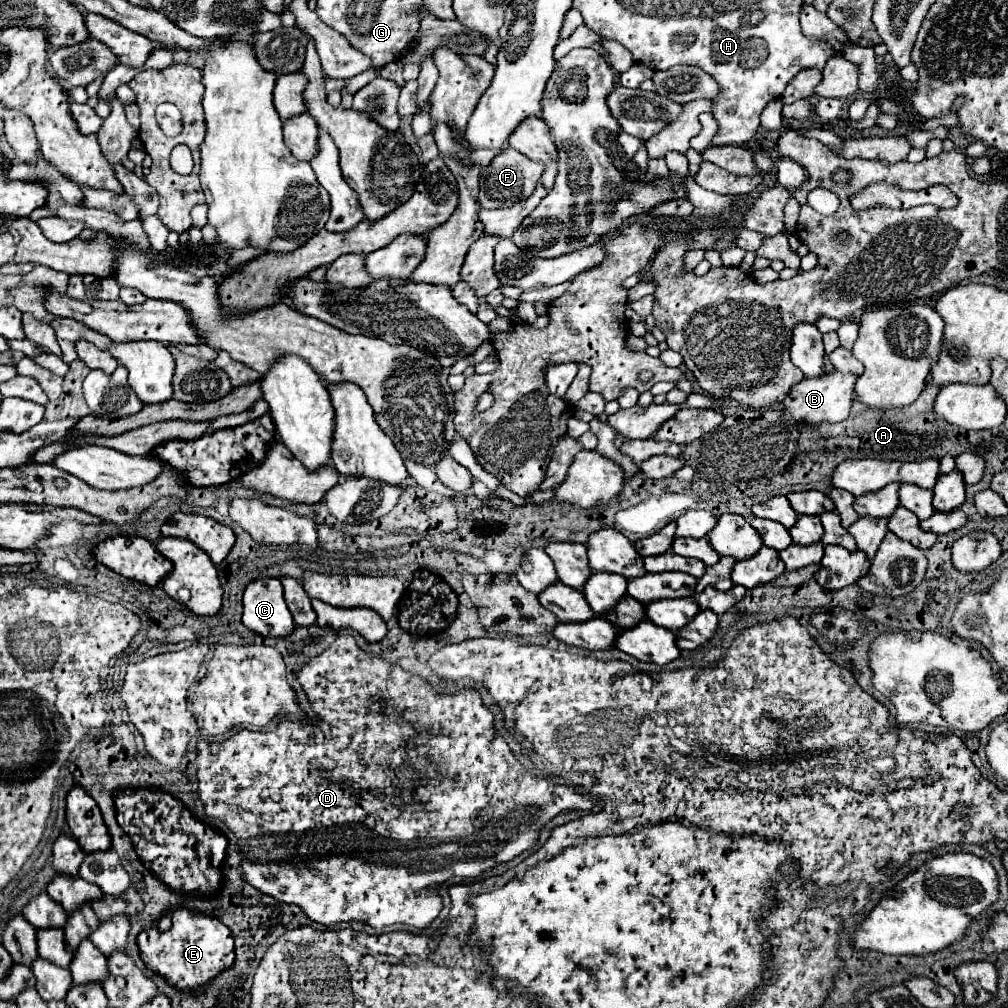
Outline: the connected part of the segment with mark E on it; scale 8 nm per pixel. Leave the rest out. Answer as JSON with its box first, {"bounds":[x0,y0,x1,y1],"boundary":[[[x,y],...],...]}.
{"bounds":[137,907,233,989],"boundary":[[[187,907],[171,909],[171,929],[159,931],[157,921],[153,927],[143,929],[137,937],[141,959],[149,969],[169,977],[171,985],[181,985],[181,989],[191,989],[193,985],[207,985],[223,969],[233,965],[233,937],[227,925],[211,915],[189,911]]]}

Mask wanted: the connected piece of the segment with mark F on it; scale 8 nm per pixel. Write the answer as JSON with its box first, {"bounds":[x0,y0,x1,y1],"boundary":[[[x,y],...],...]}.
{"bounds":[479,147,543,209],"boundary":[[[507,147],[507,149],[501,149],[501,153],[485,167],[481,169],[481,179],[479,179],[479,185],[481,185],[481,191],[479,191],[479,203],[483,209],[499,209],[499,207],[511,207],[513,203],[521,203],[525,201],[537,181],[541,179],[543,175],[543,165],[541,163],[535,163],[531,161],[529,157],[525,157],[523,153]]]}

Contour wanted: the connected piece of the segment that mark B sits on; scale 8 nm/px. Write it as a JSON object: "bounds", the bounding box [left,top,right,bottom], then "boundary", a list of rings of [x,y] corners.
{"bounds":[783,369,857,423],"boundary":[[[837,369],[817,375],[817,377],[803,377],[797,385],[791,387],[789,395],[785,397],[783,405],[785,409],[791,413],[791,417],[795,421],[803,421],[803,423],[839,423],[845,421],[849,417],[849,409],[851,409],[851,401],[855,397],[855,381],[857,375],[855,373],[841,373]]]}

